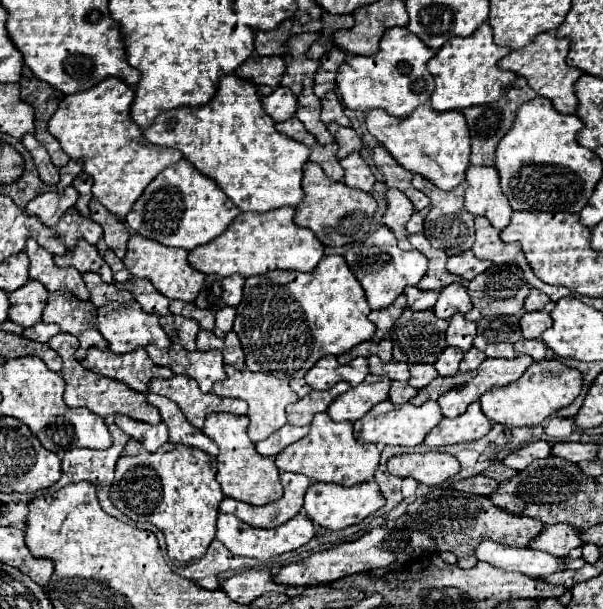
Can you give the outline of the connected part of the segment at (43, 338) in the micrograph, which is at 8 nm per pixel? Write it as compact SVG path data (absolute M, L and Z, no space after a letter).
M37 322L31 328L23 330L23 336L29 340L37 340L37 342L47 342L51 336L55 336L59 332L57 324L47 324L47 322Z

